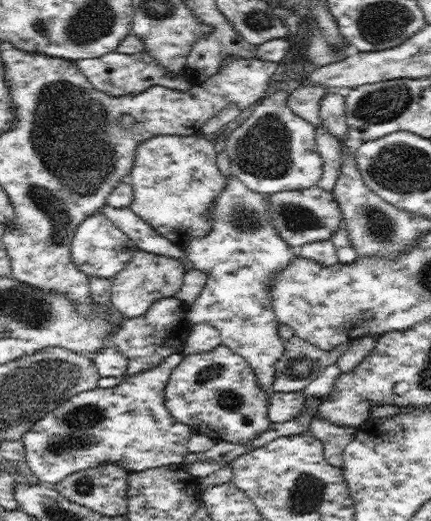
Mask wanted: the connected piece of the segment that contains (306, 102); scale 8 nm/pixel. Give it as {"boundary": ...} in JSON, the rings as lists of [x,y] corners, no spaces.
{"boundary":[[[302,84],[288,94],[288,107],[297,116],[310,122],[315,128],[322,124],[320,119],[320,102],[329,90],[326,86]]]}

